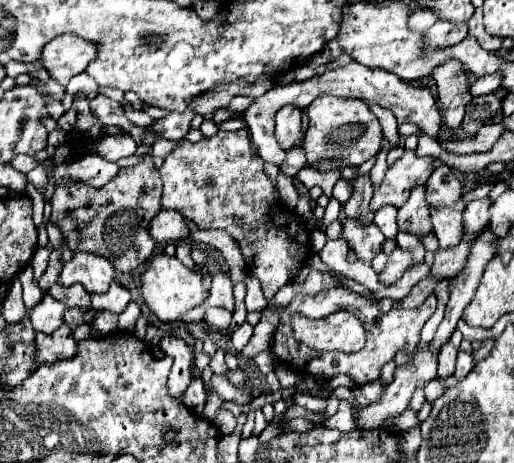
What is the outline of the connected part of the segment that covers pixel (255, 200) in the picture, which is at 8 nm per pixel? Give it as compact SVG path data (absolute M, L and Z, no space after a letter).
M247 129L239 131L219 131L211 139L201 139L197 143L181 139L175 143L173 151L165 157L159 173L163 182L161 210L178 209L183 211L199 229L225 229L241 247L245 263L253 269L253 273L261 281L261 289L267 299L271 299L283 285L293 281L295 273L299 273L303 259L309 257L309 229L307 225L287 207L283 207L273 191L271 179L263 169L265 161L251 153L251 139Z

